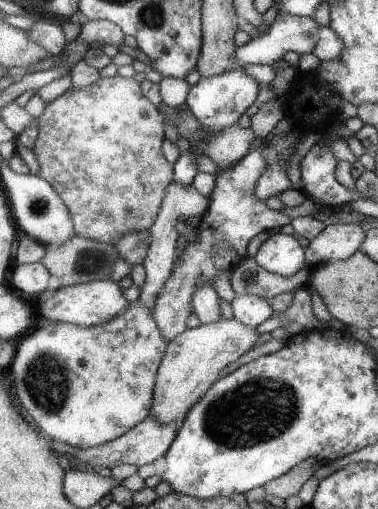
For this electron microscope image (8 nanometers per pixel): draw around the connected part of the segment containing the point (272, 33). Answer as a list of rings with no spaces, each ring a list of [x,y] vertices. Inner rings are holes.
[[[276,16],[275,20],[270,24],[265,35],[250,39],[249,42],[238,46],[234,50],[234,67],[236,69],[243,69],[246,65],[272,65],[276,60],[282,59],[284,53],[294,51],[298,55],[304,53],[312,54],[312,48],[316,44],[316,32],[318,32],[318,24],[312,18],[300,16]]]

